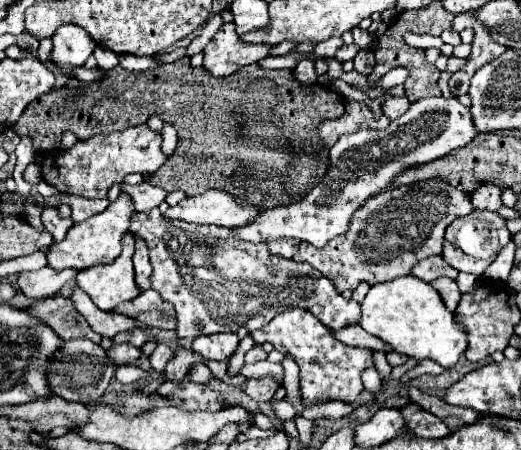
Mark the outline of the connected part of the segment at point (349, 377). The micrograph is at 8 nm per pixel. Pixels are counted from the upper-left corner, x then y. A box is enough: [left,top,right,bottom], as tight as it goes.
[250,309,372,407]

